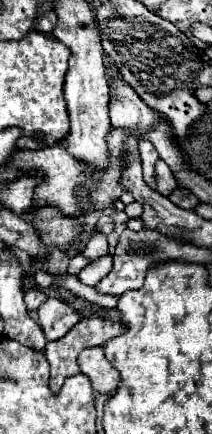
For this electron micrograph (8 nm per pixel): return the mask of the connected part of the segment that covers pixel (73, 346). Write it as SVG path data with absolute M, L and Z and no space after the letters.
M84 316L66 336L46 344L46 358L50 362L50 390L58 392L68 376L78 372L78 354L84 348L104 346L110 338L126 332L122 322L112 322L100 316Z

